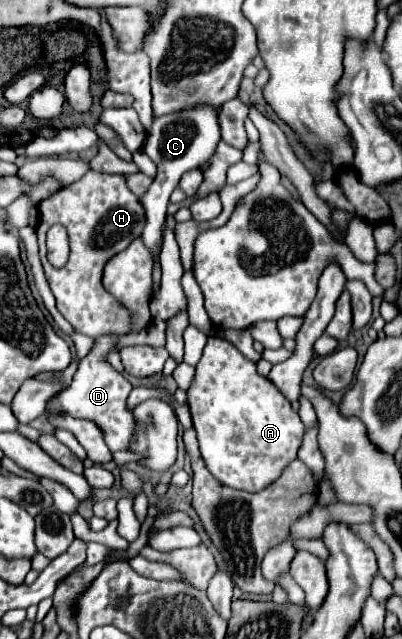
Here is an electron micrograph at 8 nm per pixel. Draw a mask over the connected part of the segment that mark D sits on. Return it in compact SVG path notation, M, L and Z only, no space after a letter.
M102 335L96 339L94 349L88 357L80 359L78 371L74 373L74 379L70 387L66 387L62 393L58 393L54 399L48 401L46 413L48 415L70 415L74 419L88 419L96 423L102 429L104 441L110 449L124 449L128 447L132 439L132 411L126 409L126 399L132 391L132 385L124 379L124 375L116 373L106 361L104 355L114 351L114 343L118 337L114 335Z

